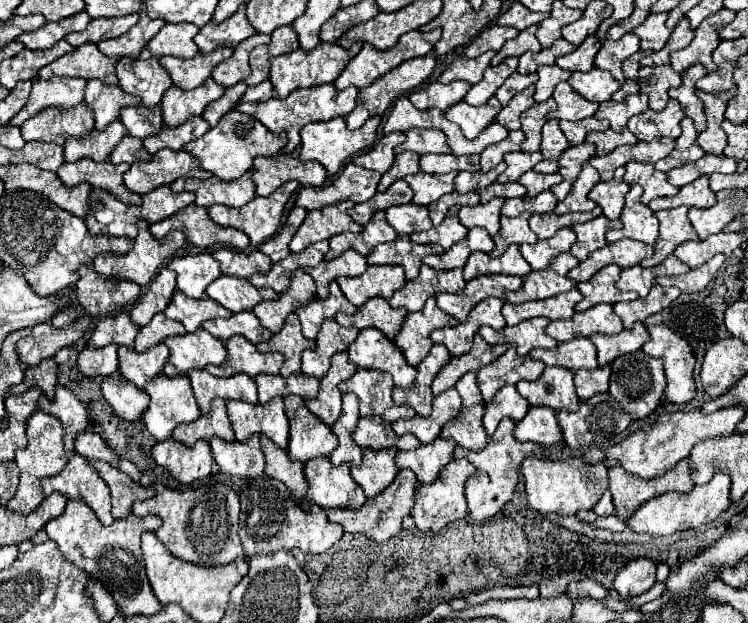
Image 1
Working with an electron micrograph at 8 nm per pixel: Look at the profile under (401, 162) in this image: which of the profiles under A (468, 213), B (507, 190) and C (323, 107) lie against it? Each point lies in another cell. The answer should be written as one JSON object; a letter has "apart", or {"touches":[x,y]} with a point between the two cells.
{"A":"apart","B":"apart","C":"apart"}

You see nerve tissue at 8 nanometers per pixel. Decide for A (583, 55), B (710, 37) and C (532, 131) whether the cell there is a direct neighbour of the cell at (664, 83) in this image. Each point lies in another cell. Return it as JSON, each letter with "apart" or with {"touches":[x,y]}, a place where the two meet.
{"A":"apart","B":{"touches":[673,69]},"C":"apart"}

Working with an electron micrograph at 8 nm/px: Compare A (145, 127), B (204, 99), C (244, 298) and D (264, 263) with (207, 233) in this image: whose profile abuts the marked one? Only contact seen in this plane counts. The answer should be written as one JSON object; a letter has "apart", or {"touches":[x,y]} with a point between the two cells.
{"A":"apart","B":"apart","C":"apart","D":{"touches":[227,247]}}

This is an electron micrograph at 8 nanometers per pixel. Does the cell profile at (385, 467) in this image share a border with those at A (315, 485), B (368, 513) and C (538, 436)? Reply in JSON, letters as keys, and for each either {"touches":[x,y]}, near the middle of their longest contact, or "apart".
{"A":{"touches":[356,483]},"B":{"touches":[383,488]},"C":"apart"}

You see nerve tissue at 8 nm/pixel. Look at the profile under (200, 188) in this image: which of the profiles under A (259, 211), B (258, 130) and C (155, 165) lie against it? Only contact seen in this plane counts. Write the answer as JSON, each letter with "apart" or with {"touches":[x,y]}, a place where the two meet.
{"A":{"touches":[231,206]},"B":{"touches":[230,180]},"C":{"touches":[190,176]}}

